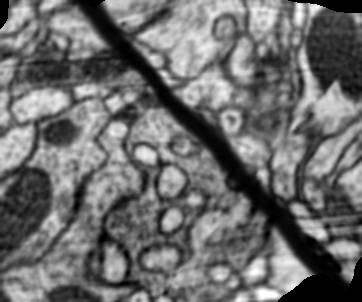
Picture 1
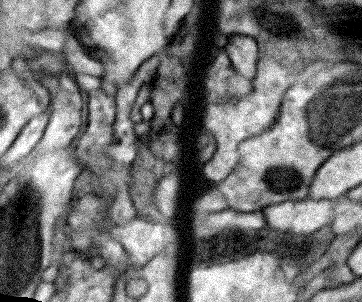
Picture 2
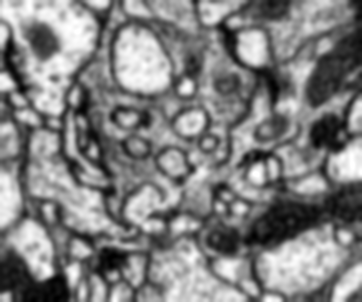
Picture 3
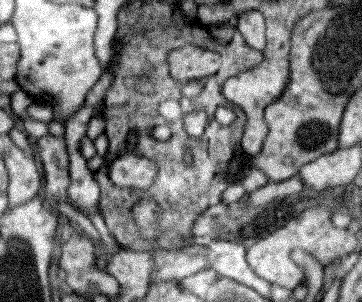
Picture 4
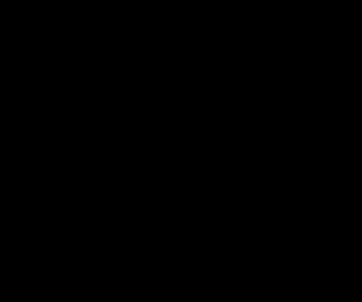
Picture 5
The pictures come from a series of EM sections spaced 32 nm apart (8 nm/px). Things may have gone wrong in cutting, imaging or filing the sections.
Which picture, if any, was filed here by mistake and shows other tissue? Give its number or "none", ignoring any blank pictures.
none

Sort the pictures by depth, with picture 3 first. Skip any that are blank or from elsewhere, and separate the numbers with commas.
3, 1, 2, 4

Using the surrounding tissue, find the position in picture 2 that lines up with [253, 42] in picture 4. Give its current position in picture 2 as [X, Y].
[241, 69]

